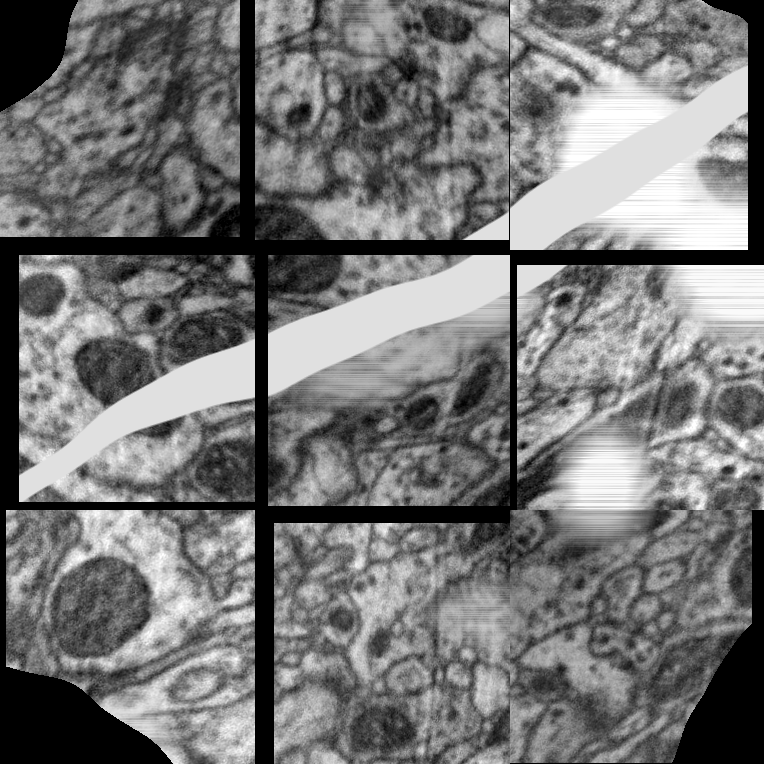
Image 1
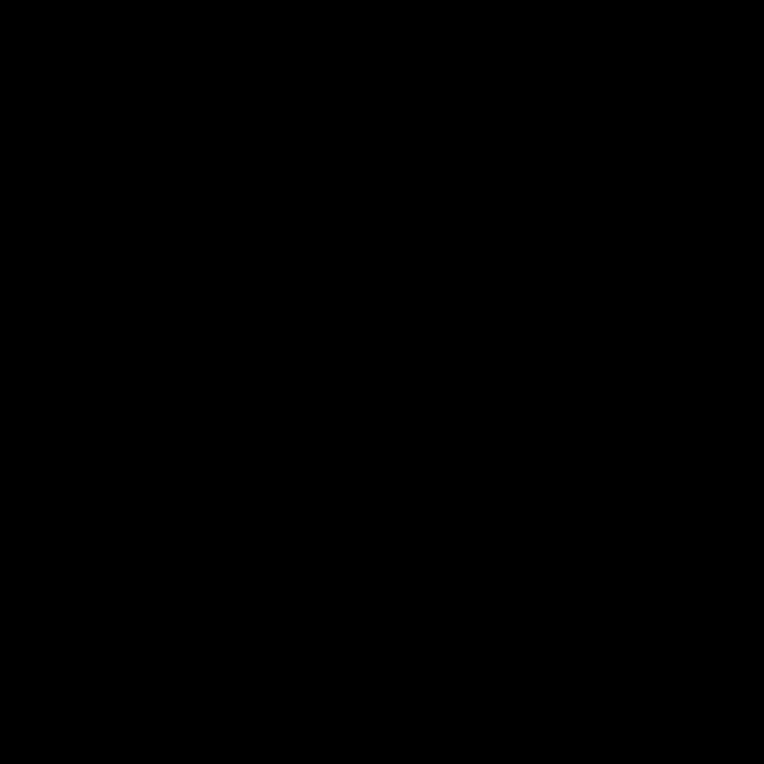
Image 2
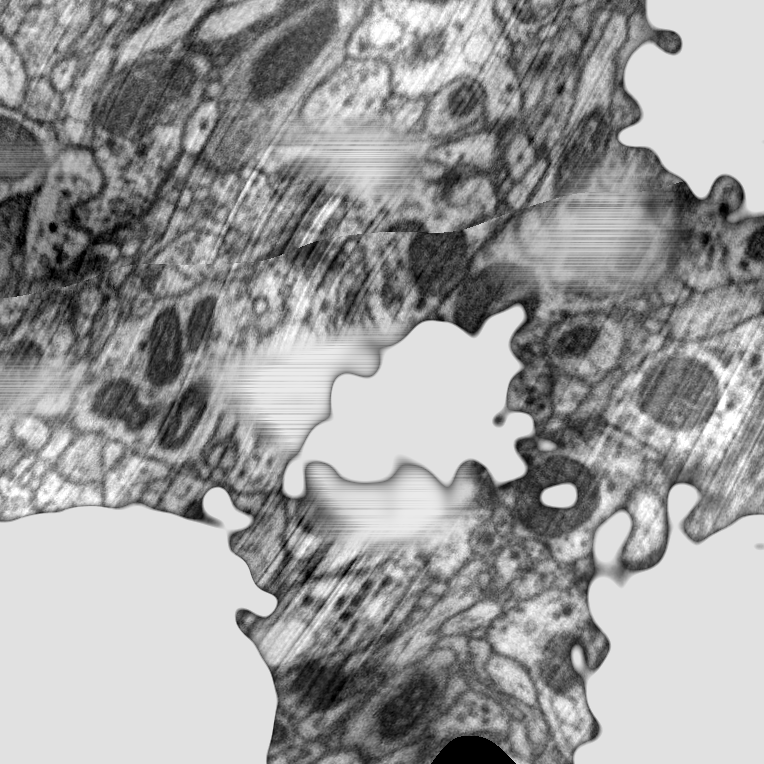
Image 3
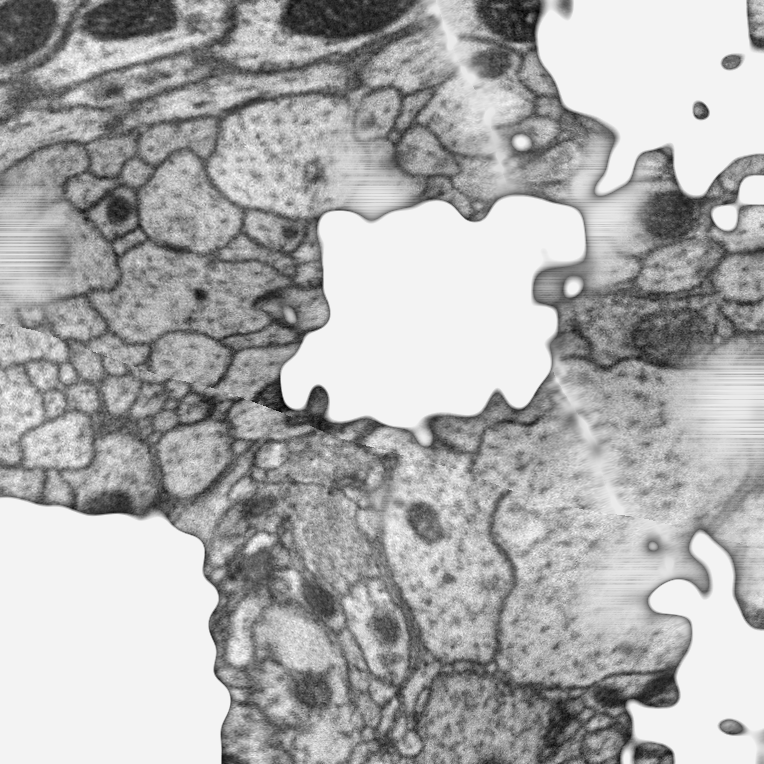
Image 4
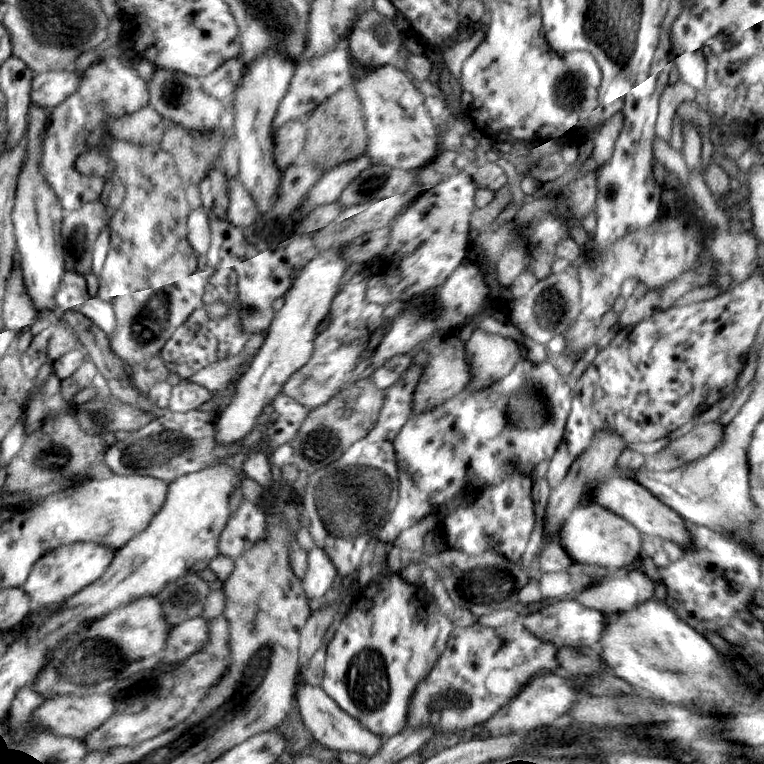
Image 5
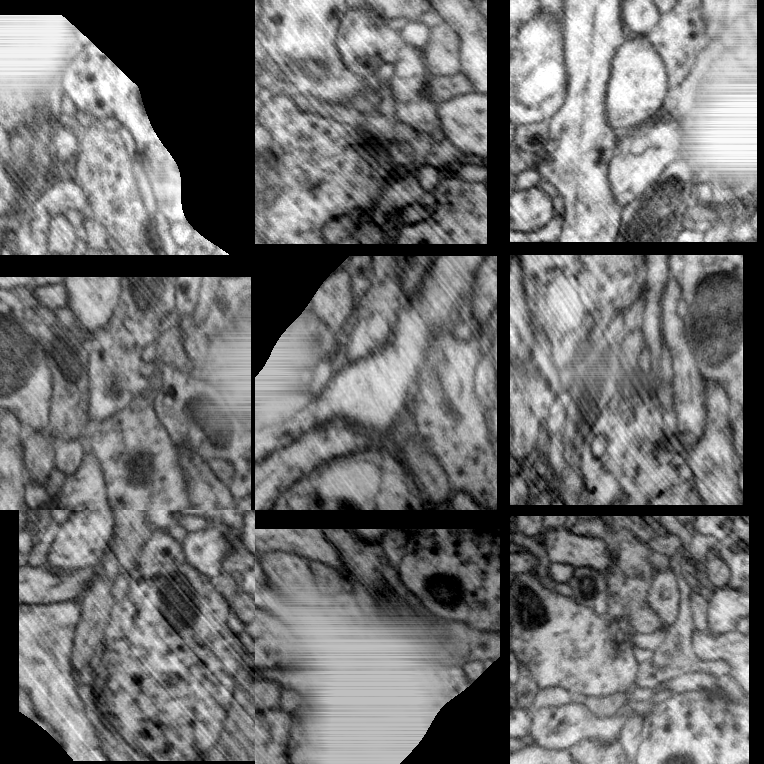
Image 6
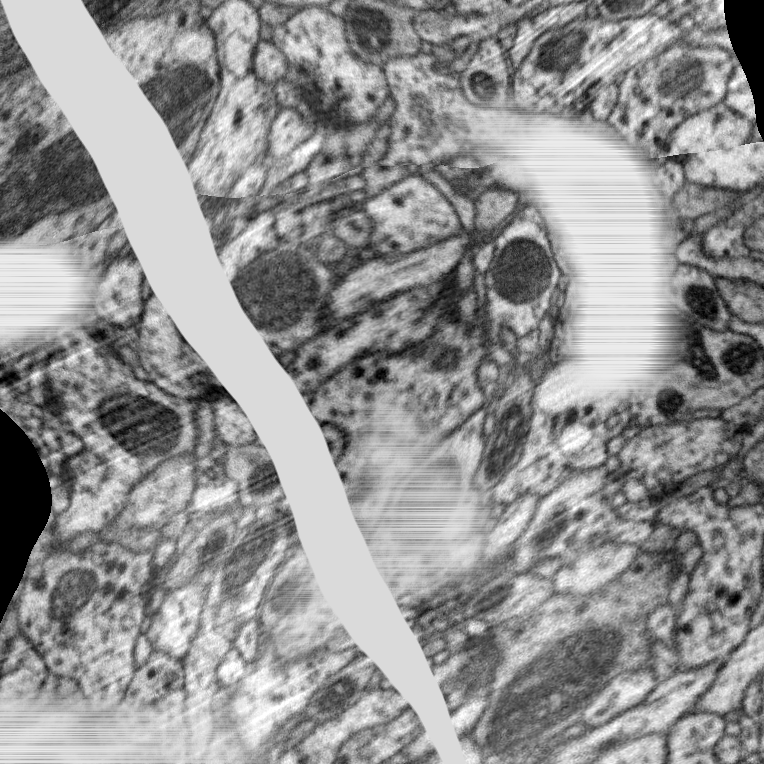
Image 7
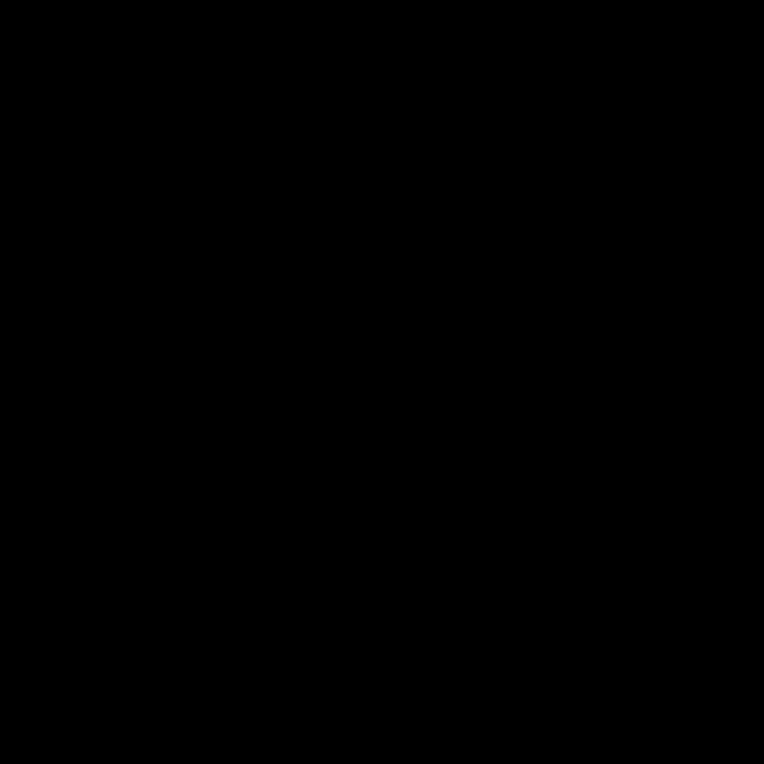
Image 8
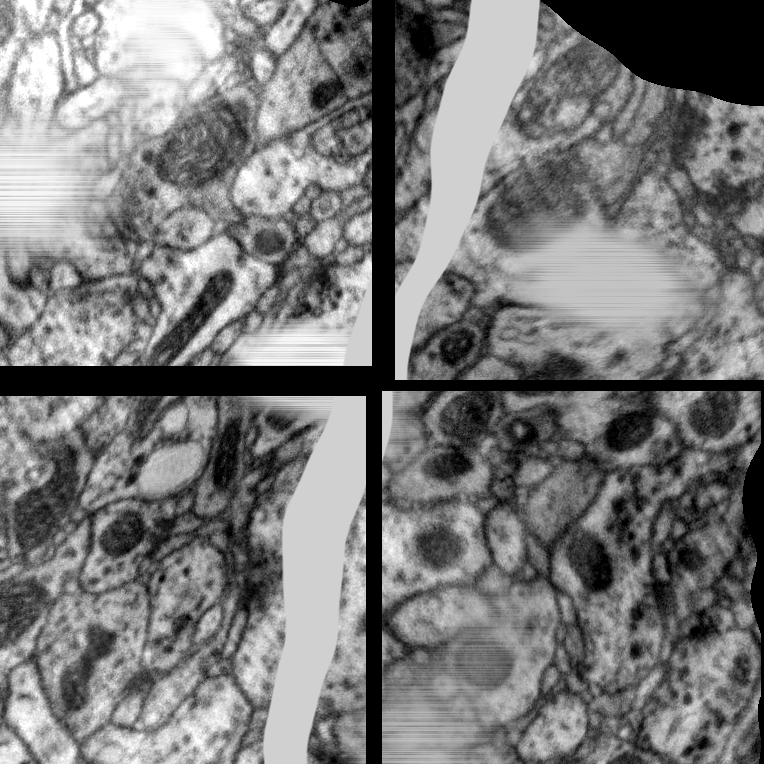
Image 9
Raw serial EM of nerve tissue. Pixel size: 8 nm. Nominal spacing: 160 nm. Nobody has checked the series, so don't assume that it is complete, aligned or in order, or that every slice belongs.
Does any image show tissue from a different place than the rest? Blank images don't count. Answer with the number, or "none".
4

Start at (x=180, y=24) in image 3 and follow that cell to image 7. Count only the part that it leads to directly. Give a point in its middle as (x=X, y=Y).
(x=752, y=656)

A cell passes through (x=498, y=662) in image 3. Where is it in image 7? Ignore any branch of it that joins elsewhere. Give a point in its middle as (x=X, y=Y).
(x=268, y=61)

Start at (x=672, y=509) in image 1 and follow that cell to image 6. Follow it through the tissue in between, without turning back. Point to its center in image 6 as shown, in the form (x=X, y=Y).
(x=567, y=644)

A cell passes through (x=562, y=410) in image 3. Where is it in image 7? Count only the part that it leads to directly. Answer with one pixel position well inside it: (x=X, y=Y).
(x=235, y=426)

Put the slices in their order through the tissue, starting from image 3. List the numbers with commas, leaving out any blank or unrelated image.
3, 7, 9, 1, 5, 6

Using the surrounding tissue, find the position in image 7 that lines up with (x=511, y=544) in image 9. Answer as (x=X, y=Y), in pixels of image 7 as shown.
(x=207, y=413)

